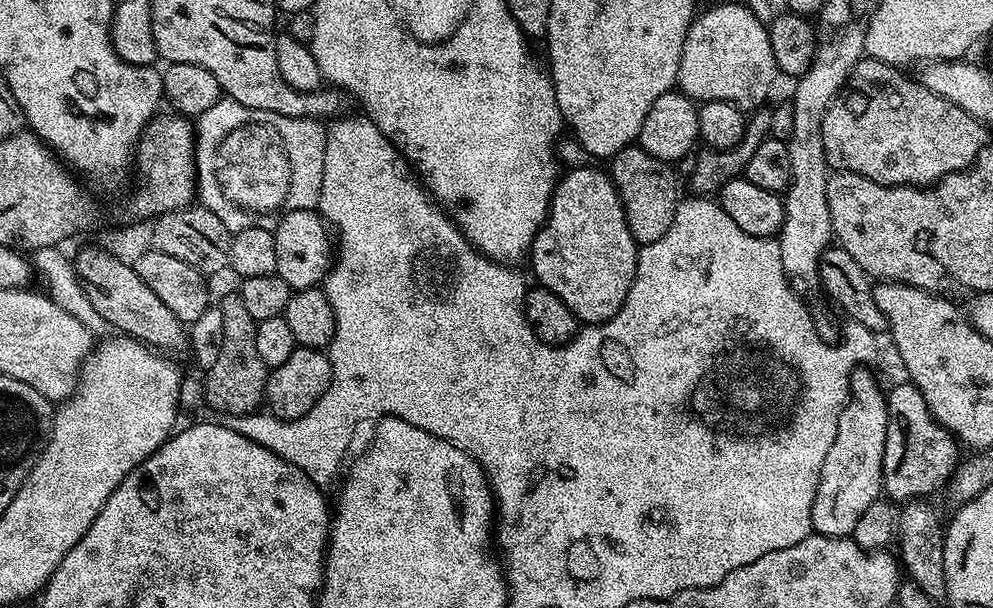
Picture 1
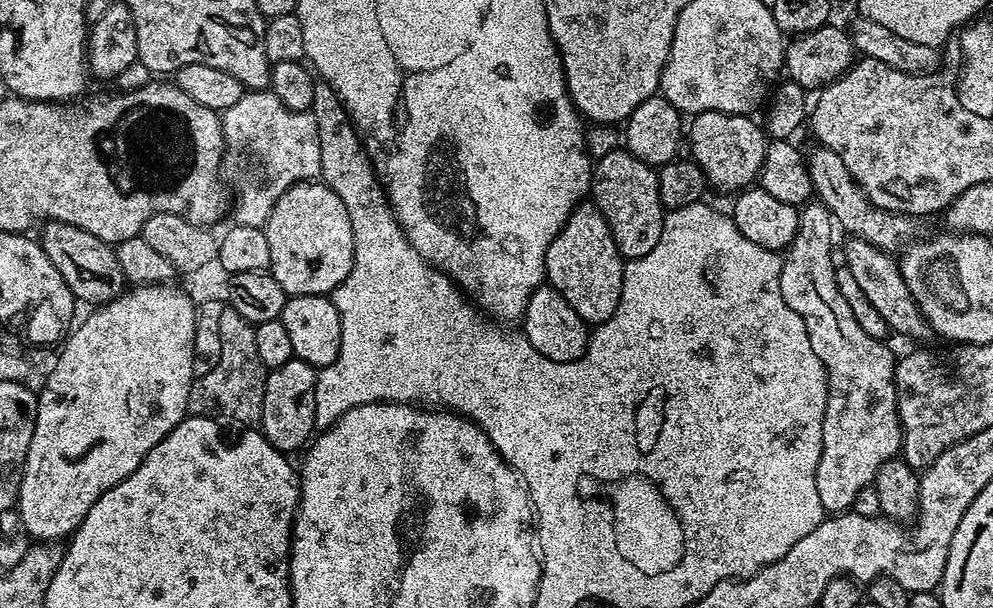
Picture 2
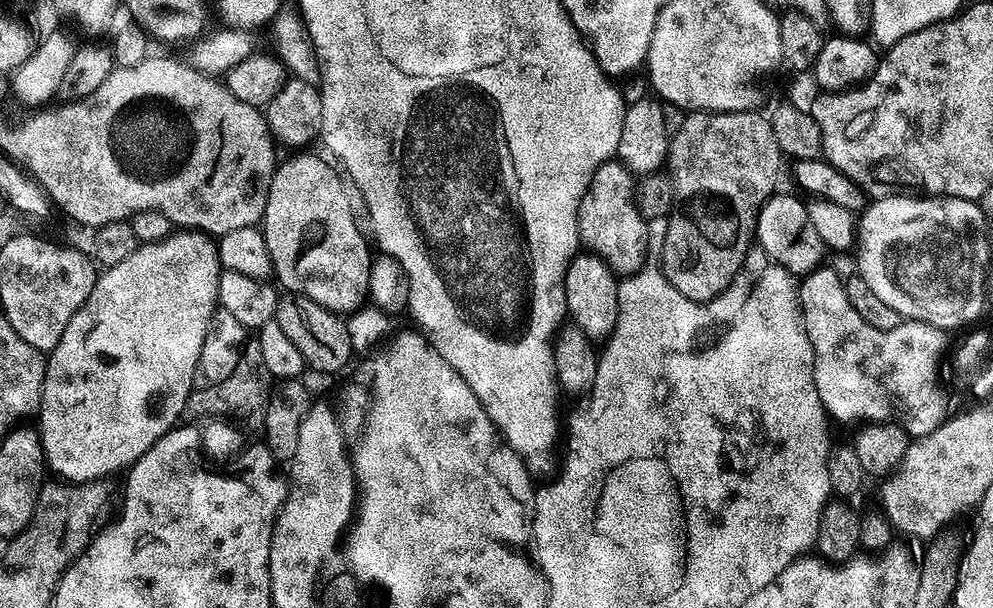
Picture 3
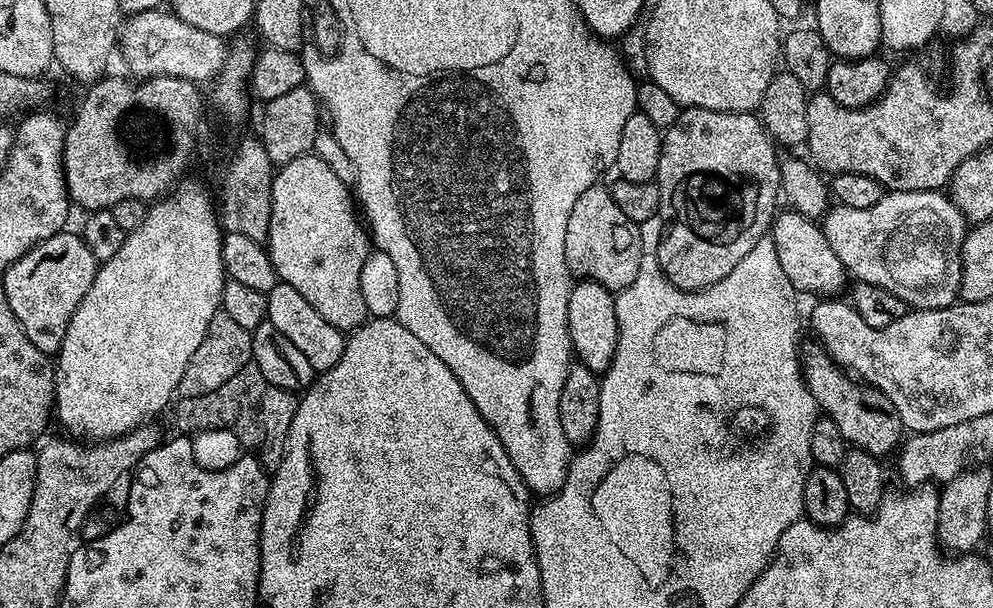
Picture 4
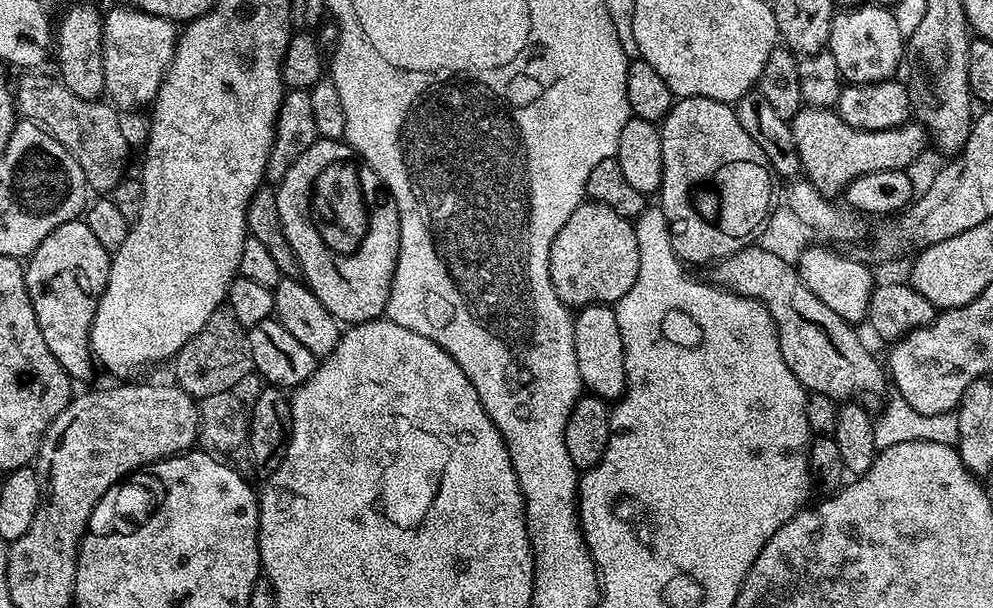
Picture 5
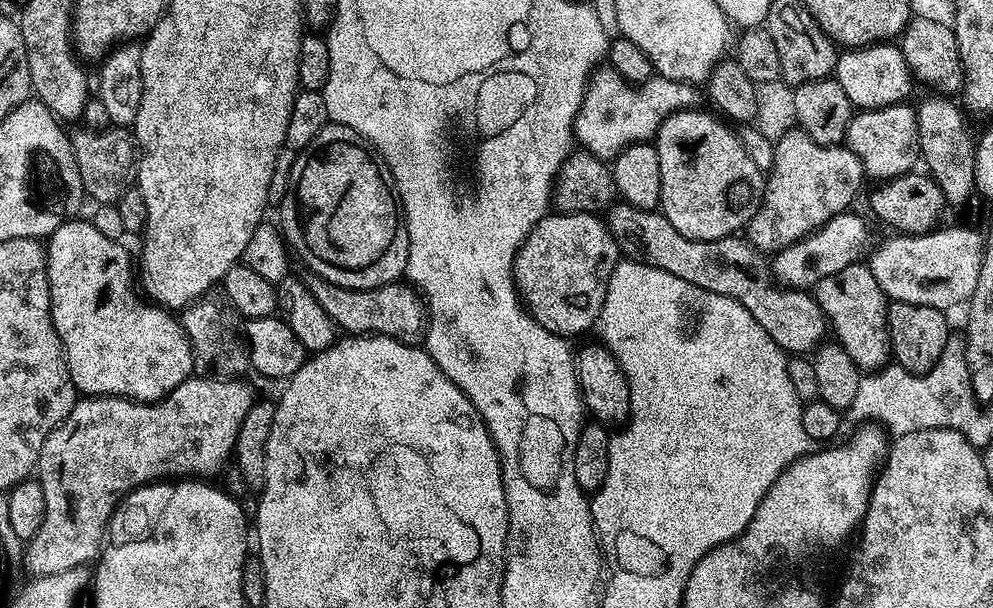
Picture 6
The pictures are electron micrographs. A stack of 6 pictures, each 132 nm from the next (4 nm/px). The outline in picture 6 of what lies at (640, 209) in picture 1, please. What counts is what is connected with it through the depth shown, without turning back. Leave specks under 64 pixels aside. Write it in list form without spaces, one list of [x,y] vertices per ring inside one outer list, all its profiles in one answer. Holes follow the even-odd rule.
[[[549,214],[533,226],[520,248],[516,283],[528,310],[541,326],[556,336],[573,338],[599,321],[608,283],[621,259],[620,243],[599,215]]]

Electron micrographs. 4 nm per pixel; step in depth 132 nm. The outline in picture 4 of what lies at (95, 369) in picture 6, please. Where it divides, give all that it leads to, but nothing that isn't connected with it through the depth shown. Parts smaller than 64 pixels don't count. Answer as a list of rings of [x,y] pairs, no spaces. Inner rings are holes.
[[[65,230],[35,244],[4,271],[2,290],[26,338],[30,338],[38,350],[49,354],[59,352],[70,318],[74,310],[78,310],[86,290],[90,290],[97,267],[98,261],[90,254],[83,235],[76,233],[75,236],[71,230]]]

